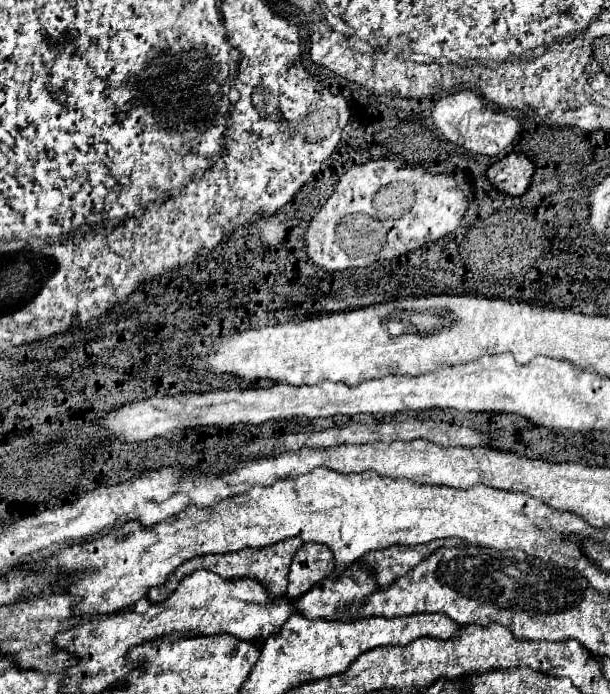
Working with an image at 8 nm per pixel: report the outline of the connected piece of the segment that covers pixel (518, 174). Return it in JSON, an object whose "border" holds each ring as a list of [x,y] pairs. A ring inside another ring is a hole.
{"border":[[[513,152],[495,162],[489,168],[487,178],[501,192],[507,192],[511,196],[523,196],[531,184],[533,174],[535,174],[533,162],[525,154]]]}

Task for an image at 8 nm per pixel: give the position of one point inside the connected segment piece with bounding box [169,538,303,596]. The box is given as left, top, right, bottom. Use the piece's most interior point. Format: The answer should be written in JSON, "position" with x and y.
{"position":[271,564]}

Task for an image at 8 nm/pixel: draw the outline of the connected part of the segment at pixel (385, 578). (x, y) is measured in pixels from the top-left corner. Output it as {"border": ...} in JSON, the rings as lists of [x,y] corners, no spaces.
{"border":[[[445,538],[445,540],[433,540],[423,546],[389,546],[377,552],[365,554],[361,560],[369,564],[381,586],[389,586],[393,580],[405,576],[411,568],[415,568],[419,562],[423,562],[427,556],[431,556],[439,548],[453,548],[461,546],[463,540],[457,538]]]}

